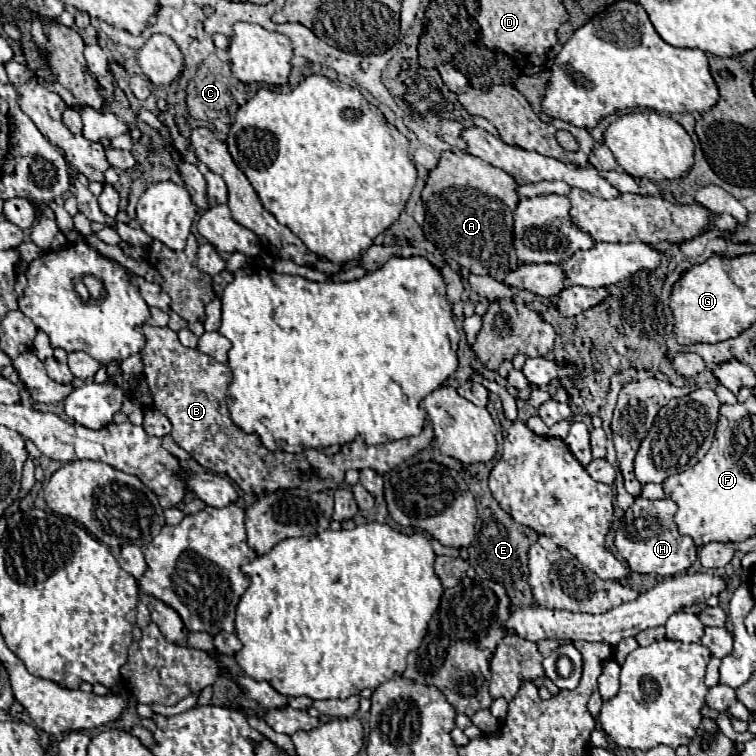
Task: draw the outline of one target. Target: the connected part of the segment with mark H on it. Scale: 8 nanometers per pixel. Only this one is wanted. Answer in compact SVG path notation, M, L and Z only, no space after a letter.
M635 498L631 506L631 514L621 520L621 528L615 532L615 546L619 554L627 560L629 568L639 574L659 574L673 576L685 572L697 560L697 546L691 536L681 536L673 516L677 512L677 504L671 498L663 500L647 500Z

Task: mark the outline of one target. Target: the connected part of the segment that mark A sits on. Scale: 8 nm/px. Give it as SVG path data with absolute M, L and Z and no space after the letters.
M445 152L435 170L429 172L429 180L423 190L423 204L427 208L425 216L425 238L435 244L437 250L453 258L459 266L467 268L473 274L479 274L481 266L487 270L489 276L497 278L499 282L519 266L519 258L513 246L513 212L519 206L519 184L507 172L483 164L483 160L465 154L465 152Z

